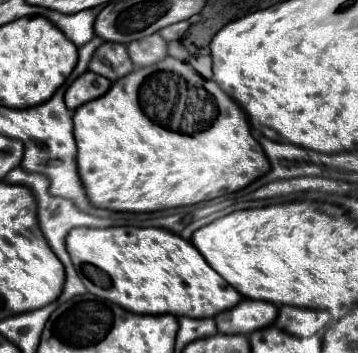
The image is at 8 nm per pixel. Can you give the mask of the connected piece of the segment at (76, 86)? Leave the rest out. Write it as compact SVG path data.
M85 72L83 76L79 76L65 92L65 104L69 110L79 108L81 104L99 98L101 94L105 94L109 90L111 82L99 74L93 72Z

